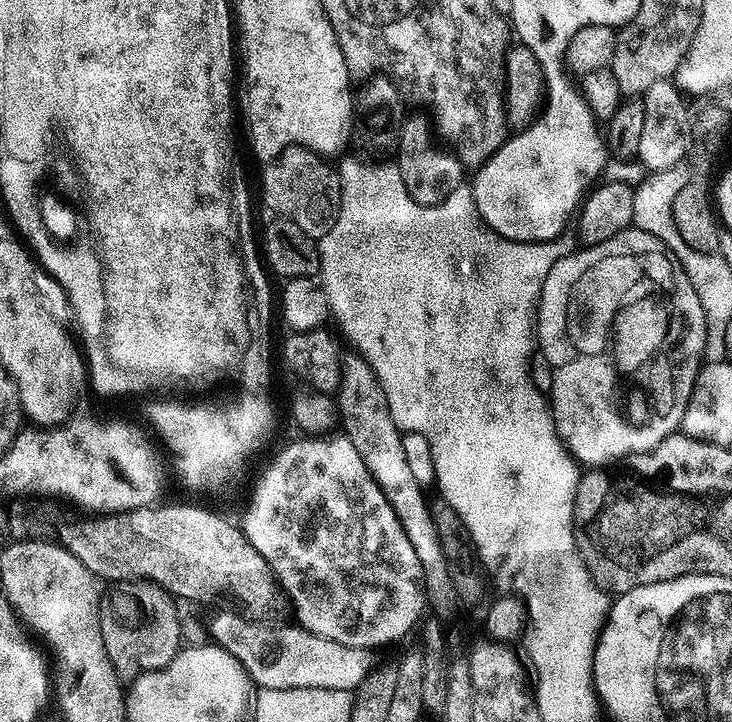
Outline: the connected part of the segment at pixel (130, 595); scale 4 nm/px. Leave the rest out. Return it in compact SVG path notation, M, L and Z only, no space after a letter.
M143 578L113 584L116 585L103 593L100 602L100 629L106 654L110 654L117 674L121 678L135 678L144 671L163 668L182 647L182 617L176 613L177 601L157 584Z

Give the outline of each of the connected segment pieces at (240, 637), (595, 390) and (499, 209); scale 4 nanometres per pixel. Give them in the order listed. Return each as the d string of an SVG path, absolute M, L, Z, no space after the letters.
M218 613L212 620L211 639L225 648L247 670L253 685L260 688L321 687L352 692L371 671L367 648L342 646L342 642L330 642L299 626L275 628L264 624L268 622L240 616Z
M629 226L606 242L591 245L587 252L592 261L589 262L588 269L573 282L572 293L569 296L568 288L564 285L563 263L556 264L550 270L550 274L546 274L546 282L542 282L540 291L540 303L536 306L536 339L539 355L544 356L546 362L550 362L552 371L550 407L556 423L556 432L567 445L569 453L581 465L612 464L623 456L631 457L633 454L649 452L651 448L658 446L658 442L662 442L680 428L684 411L690 402L690 394L694 390L696 376L702 367L708 323L706 314L702 310L702 302L698 302L698 294L694 294L694 286L690 286L690 278L686 278L686 274L680 269L672 253L662 242L658 242L658 238L654 238L654 234L646 234L638 227Z
M582 98L576 100L547 101L548 112L541 115L537 122L527 125L527 132L520 132L505 140L503 146L496 151L483 165L477 169L470 181L472 197L480 217L502 238L517 240L523 244L534 244L549 239L548 216L568 216L579 209L586 193L601 179L600 171L604 163L609 163L608 145L605 137L596 127L598 121L586 106Z

